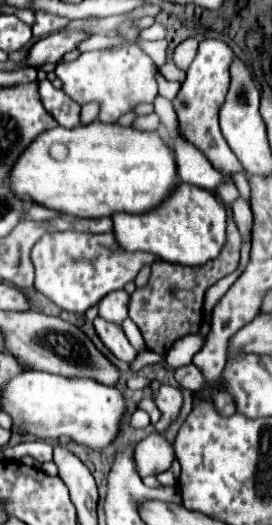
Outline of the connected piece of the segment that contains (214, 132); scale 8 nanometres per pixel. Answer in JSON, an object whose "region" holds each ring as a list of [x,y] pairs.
{"region":[[[202,39],[198,45],[198,53],[196,53],[192,65],[188,67],[186,81],[182,83],[178,95],[174,97],[172,103],[174,103],[176,115],[178,115],[180,135],[186,141],[190,141],[196,149],[200,149],[216,171],[226,173],[226,175],[244,173],[246,179],[250,181],[250,175],[244,171],[244,167],[240,165],[240,161],[232,153],[232,149],[228,147],[228,143],[220,131],[220,125],[218,125],[218,113],[220,113],[220,107],[222,107],[226,93],[228,93],[228,87],[230,87],[232,59],[234,59],[234,53],[224,41]]]}

